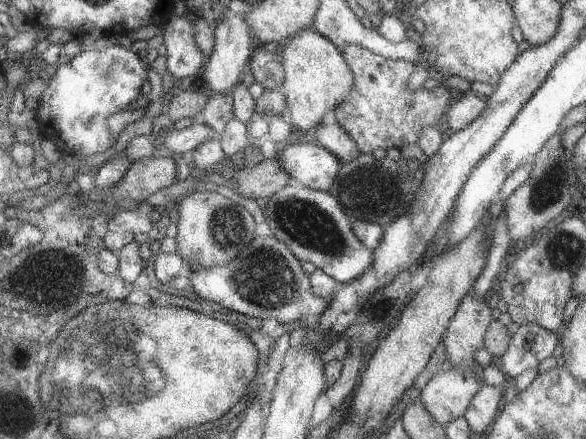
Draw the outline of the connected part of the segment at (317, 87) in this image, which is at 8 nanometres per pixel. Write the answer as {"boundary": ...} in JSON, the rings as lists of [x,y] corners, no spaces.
{"boundary":[[[310,27],[298,33],[284,49],[282,59],[286,64],[286,83],[279,90],[287,95],[290,104],[288,117],[293,126],[307,134],[314,133],[328,151],[339,157],[343,164],[353,162],[361,156],[357,141],[347,132],[338,119],[337,108],[356,88],[354,70],[347,62],[345,52],[341,52],[327,36]]]}

